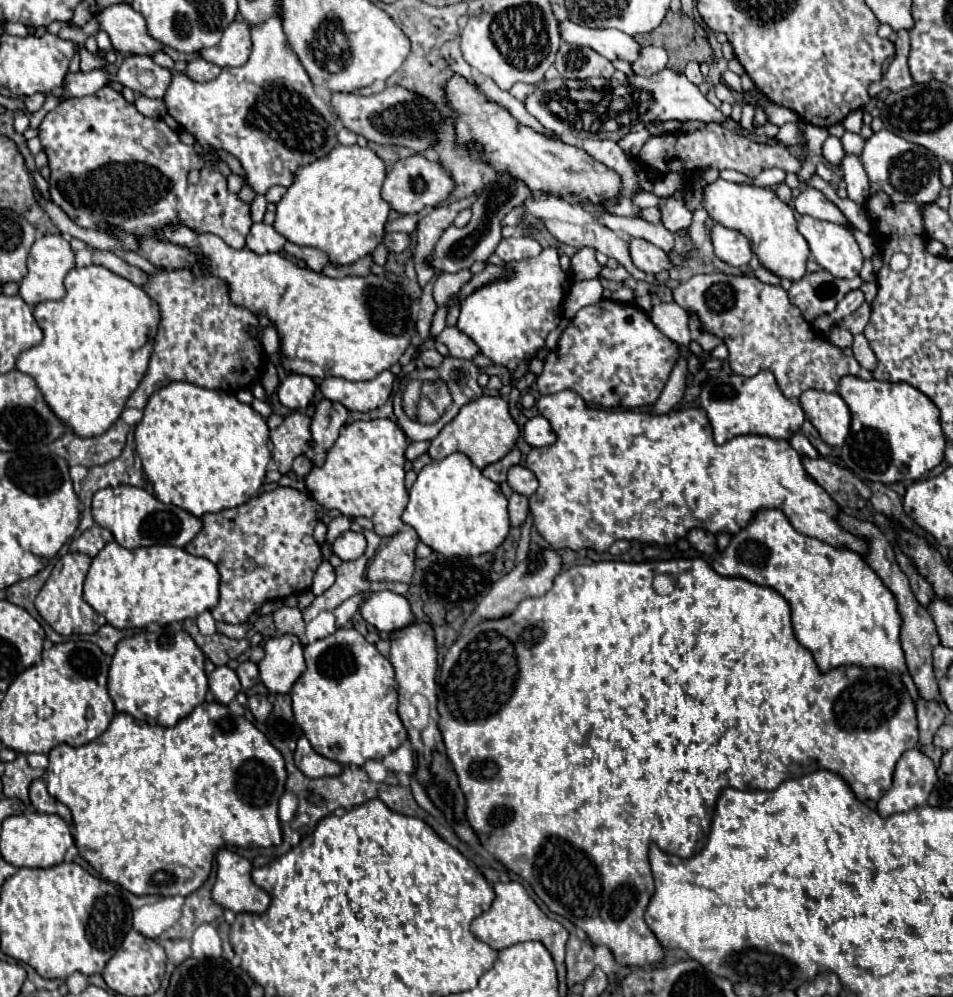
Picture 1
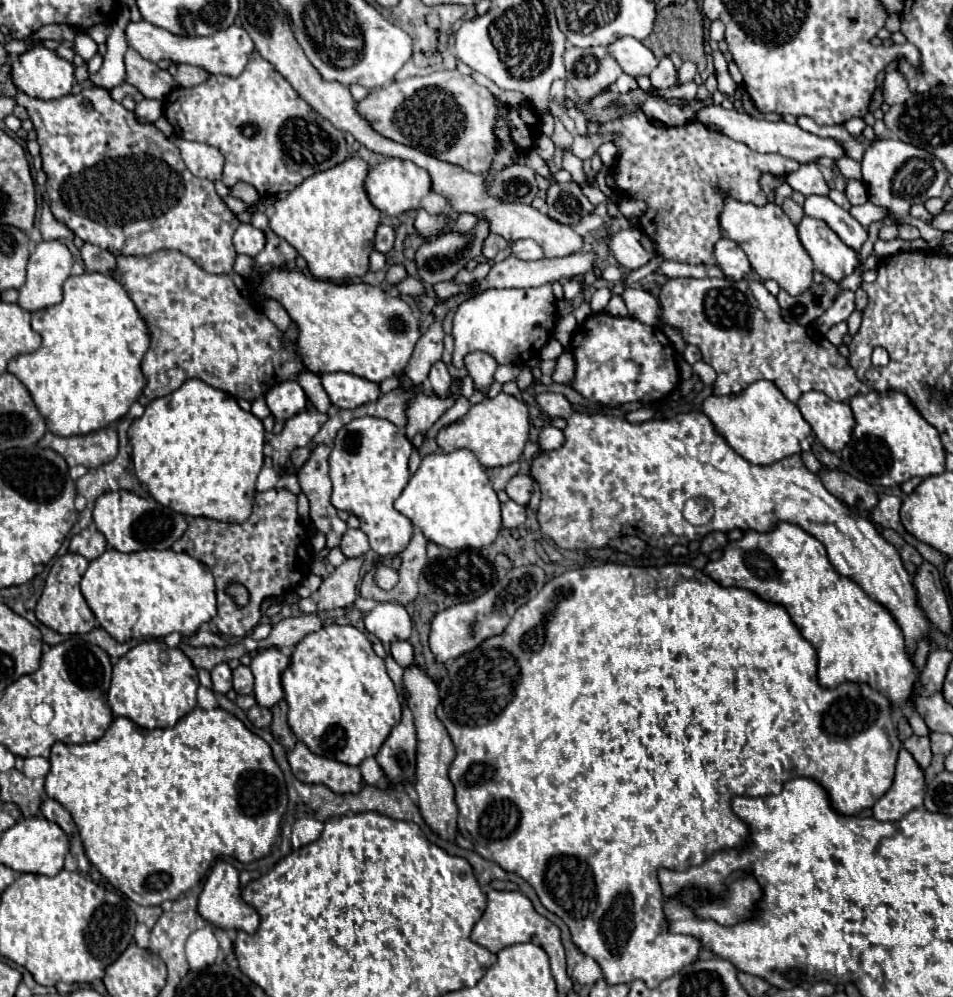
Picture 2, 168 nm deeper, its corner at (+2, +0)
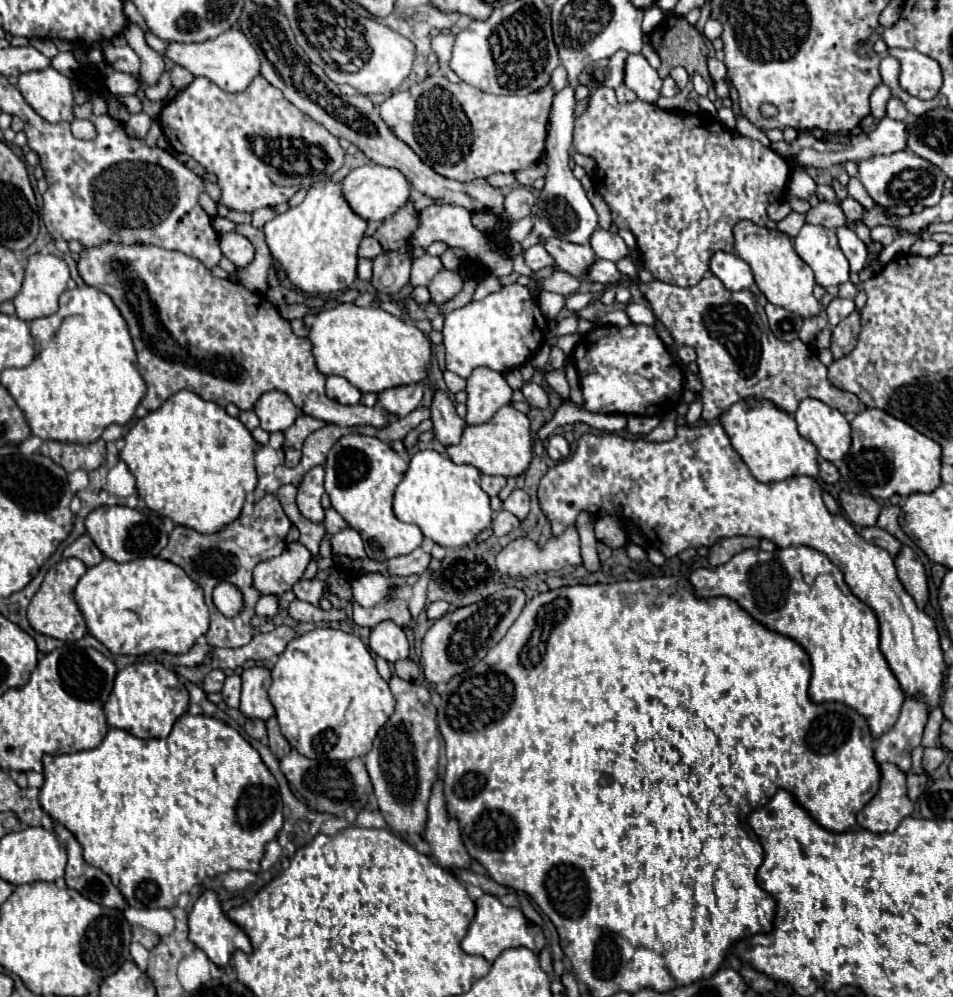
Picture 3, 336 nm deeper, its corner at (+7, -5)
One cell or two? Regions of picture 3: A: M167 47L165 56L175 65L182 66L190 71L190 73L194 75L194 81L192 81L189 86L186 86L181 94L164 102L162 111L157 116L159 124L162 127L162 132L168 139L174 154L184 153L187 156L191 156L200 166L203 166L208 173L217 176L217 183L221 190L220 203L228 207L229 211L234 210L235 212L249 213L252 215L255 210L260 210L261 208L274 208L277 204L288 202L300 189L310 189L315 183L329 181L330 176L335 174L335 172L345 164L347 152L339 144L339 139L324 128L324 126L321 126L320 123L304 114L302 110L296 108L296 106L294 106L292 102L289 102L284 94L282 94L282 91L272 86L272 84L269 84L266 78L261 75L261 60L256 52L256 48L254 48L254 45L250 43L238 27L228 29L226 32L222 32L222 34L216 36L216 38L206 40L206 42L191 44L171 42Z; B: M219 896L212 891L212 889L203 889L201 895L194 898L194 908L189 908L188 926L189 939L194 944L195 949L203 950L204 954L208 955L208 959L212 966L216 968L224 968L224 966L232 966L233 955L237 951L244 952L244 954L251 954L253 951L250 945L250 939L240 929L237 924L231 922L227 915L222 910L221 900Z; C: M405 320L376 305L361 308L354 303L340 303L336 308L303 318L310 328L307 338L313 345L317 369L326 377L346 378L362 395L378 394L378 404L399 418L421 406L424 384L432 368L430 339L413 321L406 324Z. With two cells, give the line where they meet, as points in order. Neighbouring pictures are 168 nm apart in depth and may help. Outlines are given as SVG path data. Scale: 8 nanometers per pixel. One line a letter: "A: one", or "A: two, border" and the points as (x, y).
A: two, border (260, 75), (248, 87), (236, 92), (221, 89), (205, 76), (199, 75), (194, 77)
B: one
C: two, border (423, 385), (421, 383), (398, 385), (384, 389), (378, 394)

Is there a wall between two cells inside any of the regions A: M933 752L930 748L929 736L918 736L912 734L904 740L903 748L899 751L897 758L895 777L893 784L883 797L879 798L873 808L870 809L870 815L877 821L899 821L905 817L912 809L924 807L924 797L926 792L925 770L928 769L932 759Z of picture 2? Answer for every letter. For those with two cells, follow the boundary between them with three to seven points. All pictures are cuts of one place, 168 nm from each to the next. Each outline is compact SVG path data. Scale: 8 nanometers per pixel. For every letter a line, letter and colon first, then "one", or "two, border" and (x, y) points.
A: two, border (903, 748), (913, 759), (924, 770)

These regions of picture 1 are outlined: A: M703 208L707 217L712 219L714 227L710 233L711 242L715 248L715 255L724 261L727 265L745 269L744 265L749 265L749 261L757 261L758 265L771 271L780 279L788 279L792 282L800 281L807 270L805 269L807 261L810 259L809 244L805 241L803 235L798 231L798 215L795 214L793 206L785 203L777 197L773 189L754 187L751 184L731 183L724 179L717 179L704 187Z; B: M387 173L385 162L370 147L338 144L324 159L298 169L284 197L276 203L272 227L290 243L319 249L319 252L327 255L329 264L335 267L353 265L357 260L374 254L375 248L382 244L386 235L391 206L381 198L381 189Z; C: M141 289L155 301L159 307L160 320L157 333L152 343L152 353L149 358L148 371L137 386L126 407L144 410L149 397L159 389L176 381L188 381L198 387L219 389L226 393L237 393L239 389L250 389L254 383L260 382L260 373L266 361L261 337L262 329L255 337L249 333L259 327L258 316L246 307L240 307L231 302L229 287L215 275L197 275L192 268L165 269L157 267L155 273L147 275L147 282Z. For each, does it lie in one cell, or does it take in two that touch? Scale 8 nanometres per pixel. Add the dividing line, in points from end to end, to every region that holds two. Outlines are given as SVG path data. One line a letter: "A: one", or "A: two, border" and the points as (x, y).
A: two, border (714, 224), (718, 222), (740, 232), (747, 239), (750, 250), (755, 258)
B: one
C: one

